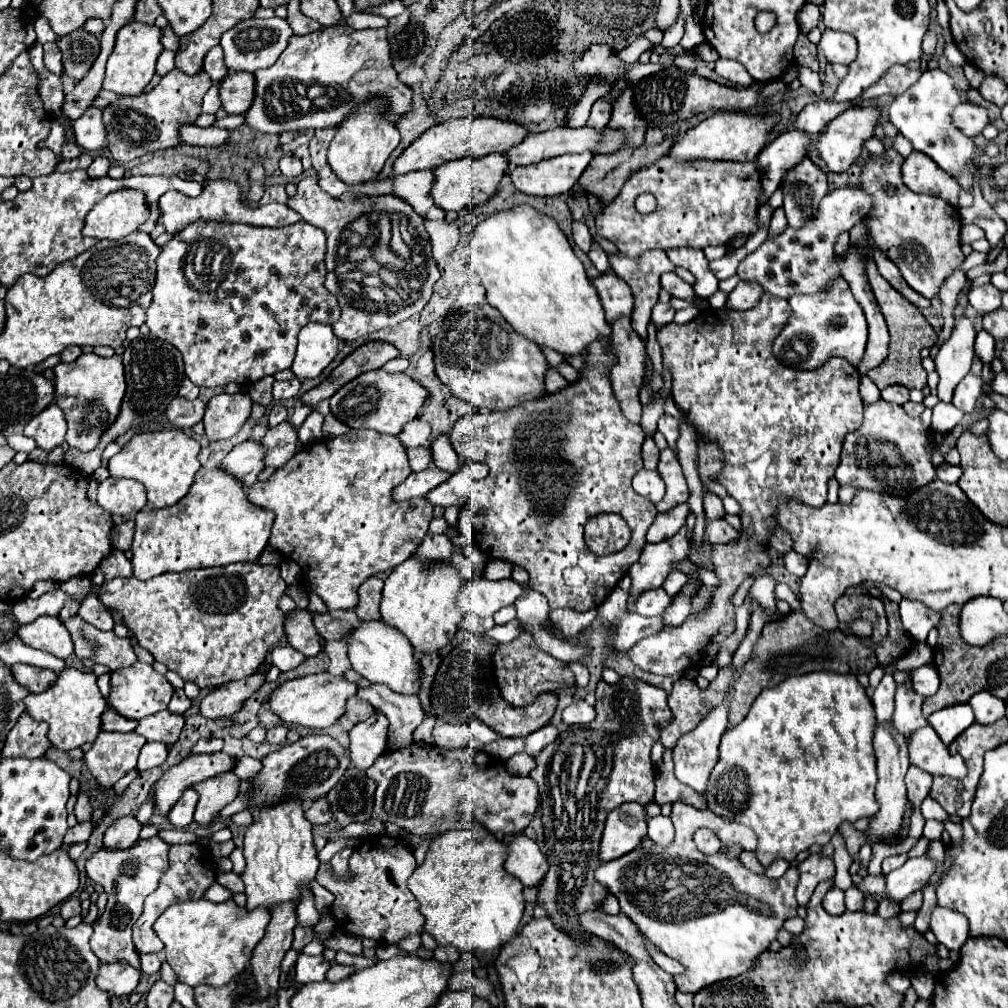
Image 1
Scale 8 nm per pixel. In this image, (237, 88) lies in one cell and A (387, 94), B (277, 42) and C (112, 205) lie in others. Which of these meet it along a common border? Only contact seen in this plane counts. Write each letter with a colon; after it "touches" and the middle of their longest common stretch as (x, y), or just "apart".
A: touches (254, 93)
B: touches (241, 71)
C: apart

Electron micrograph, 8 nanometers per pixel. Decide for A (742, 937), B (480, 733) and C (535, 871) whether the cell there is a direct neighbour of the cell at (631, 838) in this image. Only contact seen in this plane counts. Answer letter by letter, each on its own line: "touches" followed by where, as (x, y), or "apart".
A: touches (621, 855)
B: apart
C: apart

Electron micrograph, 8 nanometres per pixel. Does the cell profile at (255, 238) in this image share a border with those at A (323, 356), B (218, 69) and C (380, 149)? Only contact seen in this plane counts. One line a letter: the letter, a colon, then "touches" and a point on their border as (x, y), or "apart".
A: touches (298, 334)
B: apart
C: apart

